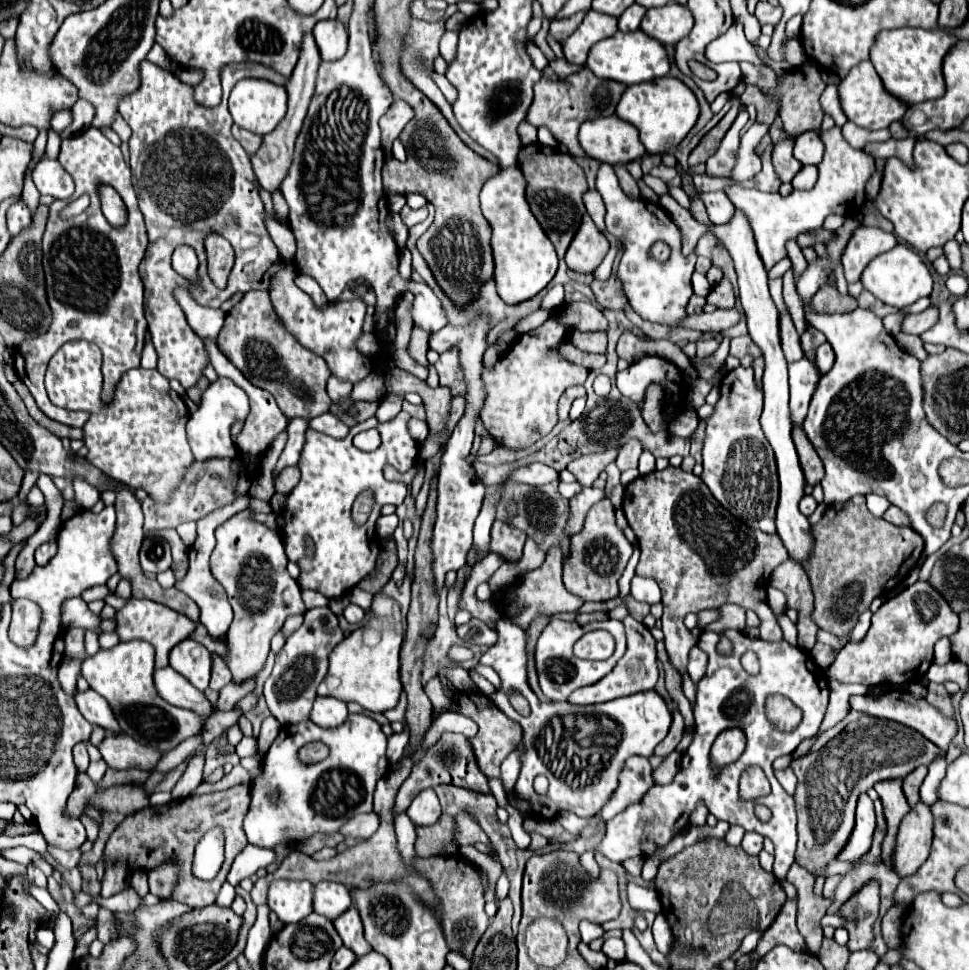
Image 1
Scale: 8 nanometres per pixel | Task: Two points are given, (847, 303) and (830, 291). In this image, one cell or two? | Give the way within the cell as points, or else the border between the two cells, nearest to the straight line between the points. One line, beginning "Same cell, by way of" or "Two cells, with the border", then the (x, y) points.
Same cell, by way of (835, 303)

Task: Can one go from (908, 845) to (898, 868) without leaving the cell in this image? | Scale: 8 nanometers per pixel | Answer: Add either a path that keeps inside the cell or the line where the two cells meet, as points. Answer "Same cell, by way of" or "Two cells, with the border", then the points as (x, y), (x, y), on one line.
Same cell, by way of (904, 857)

